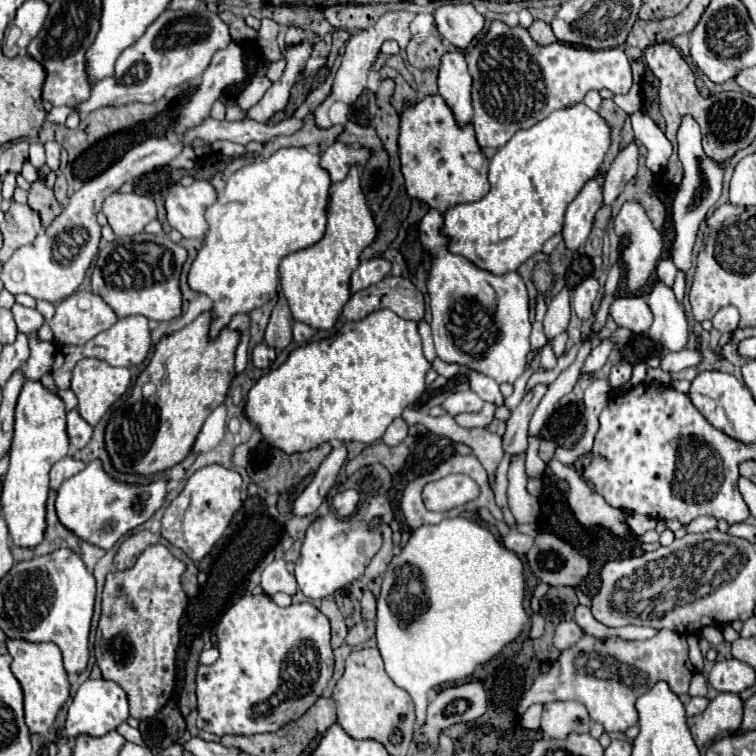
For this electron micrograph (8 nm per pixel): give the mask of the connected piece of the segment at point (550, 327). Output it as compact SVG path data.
M564 287L548 305L546 317L544 317L544 333L548 339L554 339L560 335L570 321L570 293Z

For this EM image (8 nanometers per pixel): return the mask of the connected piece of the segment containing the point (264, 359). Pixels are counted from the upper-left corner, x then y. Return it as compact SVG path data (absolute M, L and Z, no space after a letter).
M258 343L258 345L254 347L254 351L252 351L252 363L254 363L256 367L260 367L260 369L270 367L270 349L268 349L268 345Z

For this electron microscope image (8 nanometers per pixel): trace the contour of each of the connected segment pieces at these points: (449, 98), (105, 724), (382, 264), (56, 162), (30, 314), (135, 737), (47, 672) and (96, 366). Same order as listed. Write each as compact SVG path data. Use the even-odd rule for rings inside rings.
M450 51L442 55L438 93L450 107L456 125L464 127L472 121L472 99L470 99L472 77L462 51Z
M88 679L78 687L78 691L76 691L76 695L68 707L64 735L68 739L76 739L80 735L102 737L102 735L114 731L126 719L128 719L128 699L126 699L124 689L120 689L114 681Z
M374 257L370 261L364 261L358 265L358 269L352 273L352 293L360 291L360 289L366 289L368 285L384 279L388 273L390 273L390 261L386 261L384 257Z
M50 141L44 145L46 147L46 165L52 171L58 171L60 167L60 153L62 153L62 145L58 145L56 141Z
M18 303L12 307L12 313L14 313L14 321L18 325L18 331L26 333L26 335L38 331L46 321L36 309L28 309L28 307L18 305Z
M128 723L120 725L120 727L118 727L118 733L120 733L126 741L132 741L132 743L136 743L136 745L142 745L142 743L144 743L142 737L140 737L140 731L137 728L130 727Z
M8 639L8 653L12 655L12 673L20 681L24 689L24 711L26 711L26 725L30 733L38 733L46 737L56 721L60 707L70 697L70 681L68 671L62 663L60 647L54 643L32 643L26 639ZM20 649L24 655L20 655Z
M100 359L78 361L74 367L72 391L78 397L80 415L94 427L112 403L126 393L130 379L130 369L112 367Z

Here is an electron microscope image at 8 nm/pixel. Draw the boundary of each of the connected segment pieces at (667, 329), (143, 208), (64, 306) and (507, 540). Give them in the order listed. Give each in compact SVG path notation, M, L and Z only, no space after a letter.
M658 281L648 293L648 305L654 313L654 323L648 331L650 339L668 351L682 351L688 343L690 331L682 305L676 301L670 287Z
M112 193L106 197L102 211L108 225L118 237L142 233L144 227L156 219L156 203L136 193Z
M76 291L62 299L54 317L48 321L56 343L84 345L118 321L116 313L104 299L92 291Z
M512 529L512 531L504 537L504 545L506 545L508 549L512 549L514 553L518 553L518 555L524 555L524 553L532 547L532 543L534 543L534 539L532 539L530 535L522 535L522 533L516 531L516 529Z

